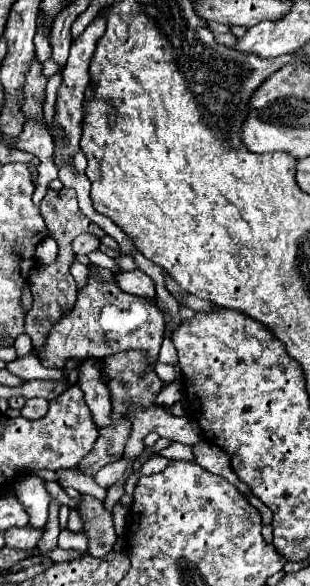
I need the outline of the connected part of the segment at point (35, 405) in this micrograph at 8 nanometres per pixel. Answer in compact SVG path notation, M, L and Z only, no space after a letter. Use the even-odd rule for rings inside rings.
M28 399L26 405L22 407L22 417L26 419L40 419L48 411L48 401L46 399Z

